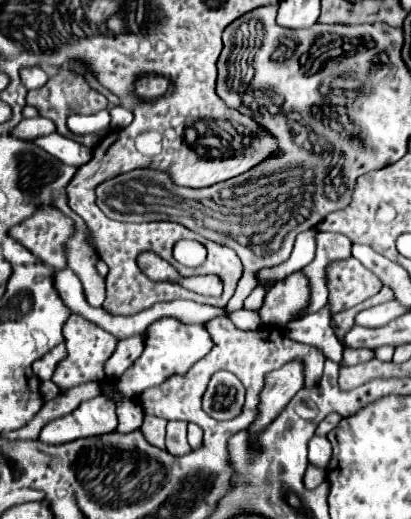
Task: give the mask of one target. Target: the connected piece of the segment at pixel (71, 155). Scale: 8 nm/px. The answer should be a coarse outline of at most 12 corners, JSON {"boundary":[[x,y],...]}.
{"boundary":[[57,132],[33,142],[69,166],[91,158],[87,146]]}

